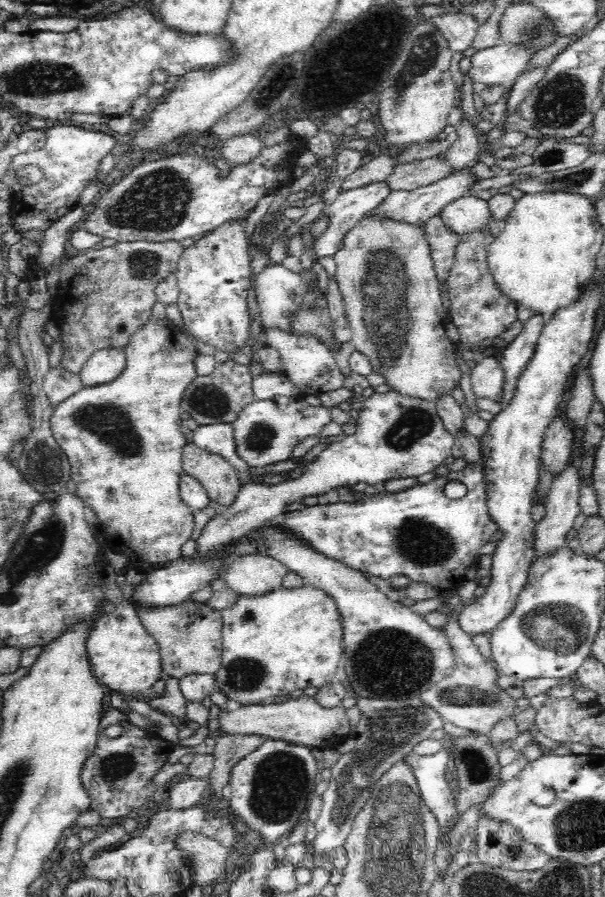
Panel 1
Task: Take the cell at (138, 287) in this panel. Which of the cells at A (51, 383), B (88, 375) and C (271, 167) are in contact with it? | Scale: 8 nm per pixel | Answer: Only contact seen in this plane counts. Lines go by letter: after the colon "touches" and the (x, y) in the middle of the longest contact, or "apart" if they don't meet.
A: touches (68, 370)
B: touches (97, 349)
C: touches (149, 240)

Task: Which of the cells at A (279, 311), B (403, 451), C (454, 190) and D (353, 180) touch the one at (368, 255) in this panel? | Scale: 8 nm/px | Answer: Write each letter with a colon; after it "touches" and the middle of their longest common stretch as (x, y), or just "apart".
A: apart
B: touches (411, 395)
C: touches (396, 218)
D: apart

